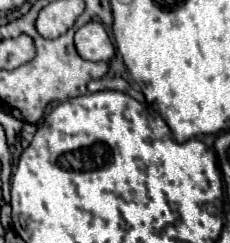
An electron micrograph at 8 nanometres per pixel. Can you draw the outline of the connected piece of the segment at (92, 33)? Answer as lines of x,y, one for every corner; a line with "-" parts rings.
88,22
74,34
76,52
90,62
108,62
114,56
114,44
100,22

